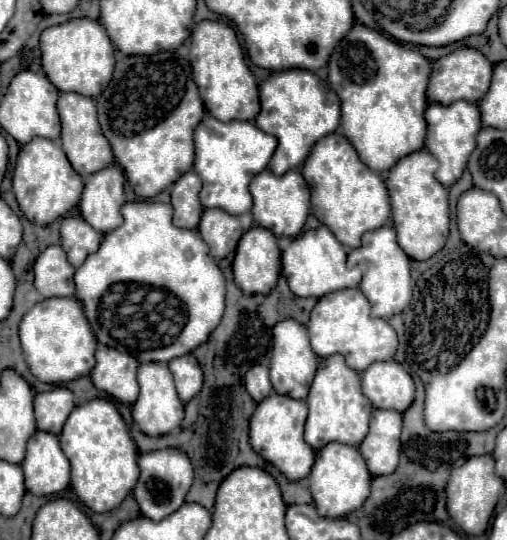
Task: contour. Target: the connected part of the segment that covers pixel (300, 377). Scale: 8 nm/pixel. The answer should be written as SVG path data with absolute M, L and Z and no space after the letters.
M283 320L273 326L273 362L271 362L271 384L277 394L285 394L297 400L305 400L309 394L311 380L317 370L319 358L311 350L305 326L295 320Z

